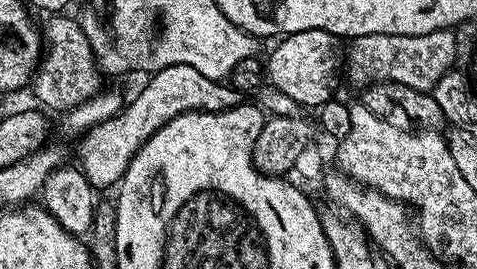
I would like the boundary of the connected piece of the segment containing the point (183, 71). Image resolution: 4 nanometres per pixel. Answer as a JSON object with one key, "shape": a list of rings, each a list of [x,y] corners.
{"shape":[[[170,64],[166,68],[155,71],[152,79],[137,92],[112,119],[104,120],[92,126],[82,134],[80,142],[79,169],[90,180],[94,188],[100,186],[115,187],[123,178],[126,168],[130,168],[130,160],[170,120],[179,114],[197,112],[214,112],[223,114],[241,105],[242,95],[239,90],[224,80],[210,80],[210,76],[202,76],[202,72],[190,68],[190,64]]]}

